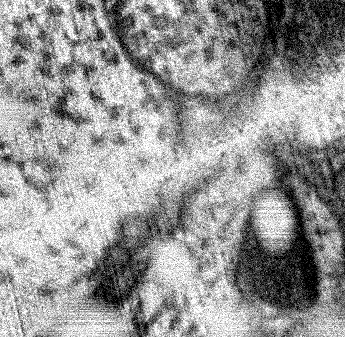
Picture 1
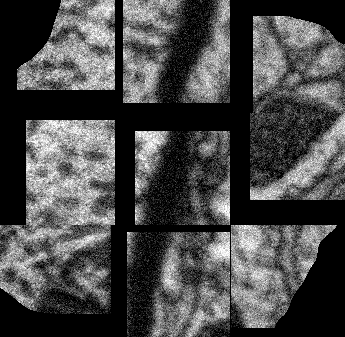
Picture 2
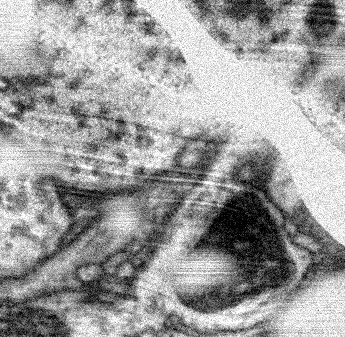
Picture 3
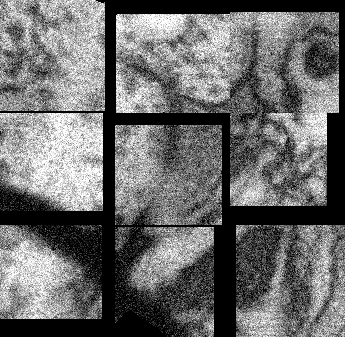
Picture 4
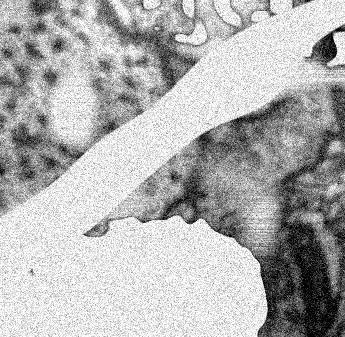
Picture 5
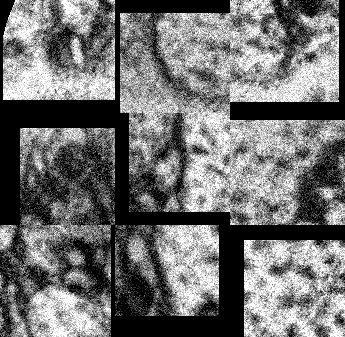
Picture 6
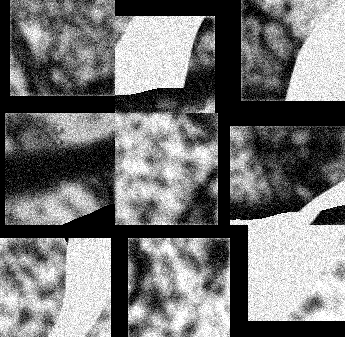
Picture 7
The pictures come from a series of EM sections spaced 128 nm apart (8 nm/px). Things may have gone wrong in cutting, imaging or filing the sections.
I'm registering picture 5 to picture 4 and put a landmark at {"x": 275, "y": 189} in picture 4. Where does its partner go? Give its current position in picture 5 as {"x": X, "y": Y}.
{"x": 324, "y": 221}

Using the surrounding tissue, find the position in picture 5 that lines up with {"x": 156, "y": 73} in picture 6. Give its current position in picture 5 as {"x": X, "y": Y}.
{"x": 273, "y": 118}

